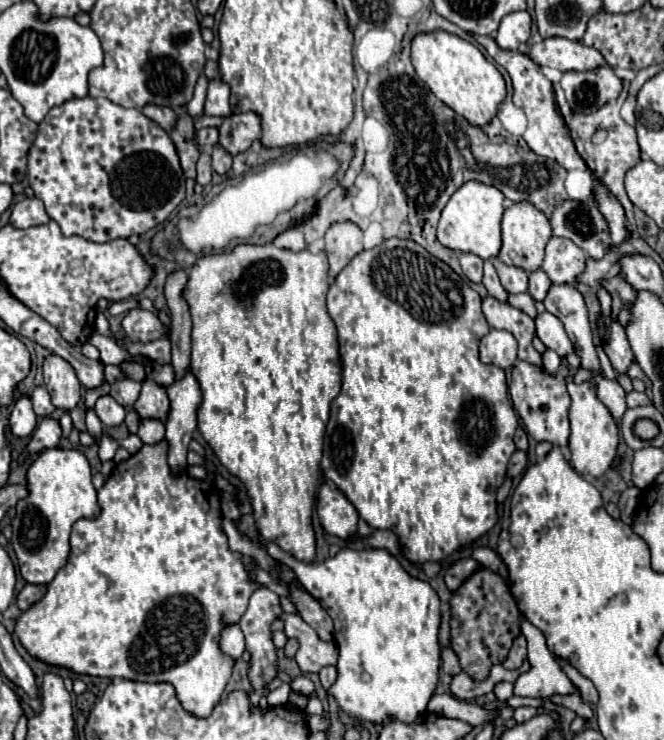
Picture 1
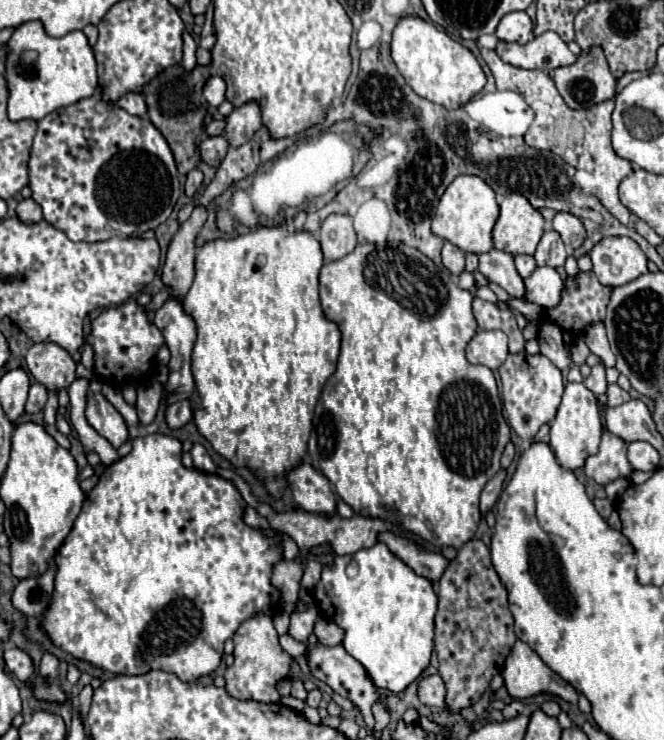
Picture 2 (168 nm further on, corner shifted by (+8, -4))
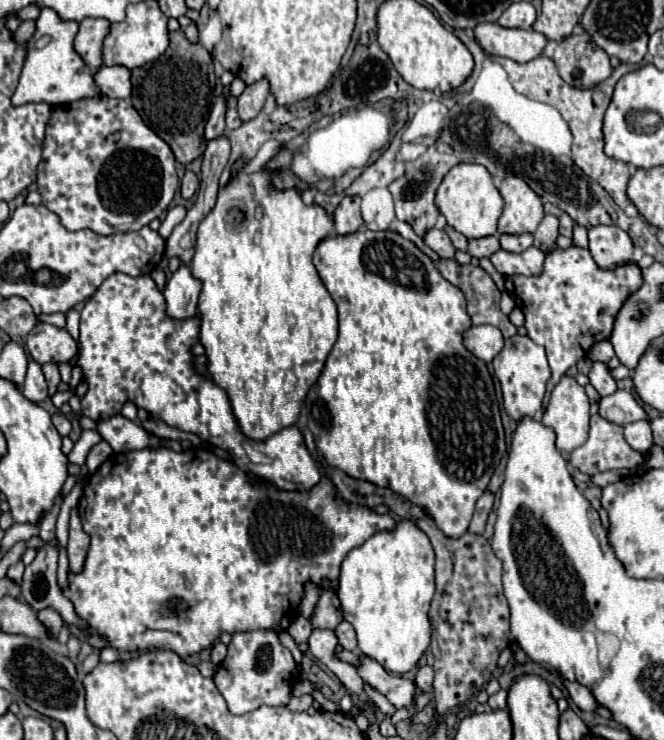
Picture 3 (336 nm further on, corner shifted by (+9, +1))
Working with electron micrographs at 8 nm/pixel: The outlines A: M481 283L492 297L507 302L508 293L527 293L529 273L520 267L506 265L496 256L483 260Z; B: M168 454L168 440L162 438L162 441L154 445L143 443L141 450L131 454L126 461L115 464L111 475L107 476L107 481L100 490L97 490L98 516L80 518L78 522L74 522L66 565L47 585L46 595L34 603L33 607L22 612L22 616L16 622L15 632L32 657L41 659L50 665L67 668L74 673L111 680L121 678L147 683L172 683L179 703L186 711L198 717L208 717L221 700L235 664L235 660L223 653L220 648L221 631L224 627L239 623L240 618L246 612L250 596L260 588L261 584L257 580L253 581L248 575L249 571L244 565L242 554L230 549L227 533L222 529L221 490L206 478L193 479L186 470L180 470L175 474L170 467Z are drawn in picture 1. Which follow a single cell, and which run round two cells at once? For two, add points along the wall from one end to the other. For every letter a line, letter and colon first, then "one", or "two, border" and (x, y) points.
A: two, border (491, 259), (500, 284), (508, 292)
B: one

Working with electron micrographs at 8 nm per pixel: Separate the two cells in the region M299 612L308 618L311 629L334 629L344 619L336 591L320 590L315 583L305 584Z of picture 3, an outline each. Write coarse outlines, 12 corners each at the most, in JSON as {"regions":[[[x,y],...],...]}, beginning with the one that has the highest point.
{"regions":[[[315,583],[305,584],[299,606],[300,615],[311,618],[321,590]],[[323,588],[309,628],[334,629],[343,619],[336,591]]]}

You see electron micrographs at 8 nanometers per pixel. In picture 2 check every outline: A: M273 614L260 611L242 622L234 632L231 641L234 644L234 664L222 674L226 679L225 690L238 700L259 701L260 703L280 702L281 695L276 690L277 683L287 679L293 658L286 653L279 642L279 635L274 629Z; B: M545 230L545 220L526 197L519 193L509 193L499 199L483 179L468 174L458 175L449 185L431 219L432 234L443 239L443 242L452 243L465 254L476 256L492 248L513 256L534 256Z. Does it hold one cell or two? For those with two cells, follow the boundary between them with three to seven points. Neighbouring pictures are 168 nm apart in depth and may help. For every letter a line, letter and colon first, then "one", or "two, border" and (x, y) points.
A: one
B: two, border (498, 198), (498, 216), (491, 230), (491, 239), (494, 247)

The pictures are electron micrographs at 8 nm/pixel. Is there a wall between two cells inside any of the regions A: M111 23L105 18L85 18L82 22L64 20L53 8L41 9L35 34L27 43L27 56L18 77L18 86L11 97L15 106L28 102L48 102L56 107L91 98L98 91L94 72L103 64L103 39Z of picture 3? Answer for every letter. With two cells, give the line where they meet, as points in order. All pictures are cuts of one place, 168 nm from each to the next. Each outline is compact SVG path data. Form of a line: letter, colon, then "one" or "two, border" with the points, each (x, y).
A: two, border (78, 22), (78, 30), (74, 35), (72, 46), (93, 73)

